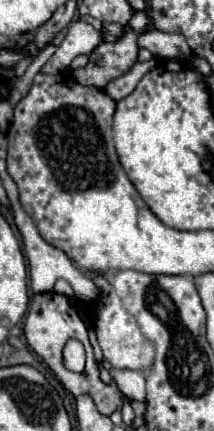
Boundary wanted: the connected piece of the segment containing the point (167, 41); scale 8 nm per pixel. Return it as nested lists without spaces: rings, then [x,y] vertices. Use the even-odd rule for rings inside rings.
[[[146,32],[138,34],[138,46],[150,50],[156,58],[162,60],[192,60],[192,50],[188,48],[182,34],[166,34],[166,32]]]

